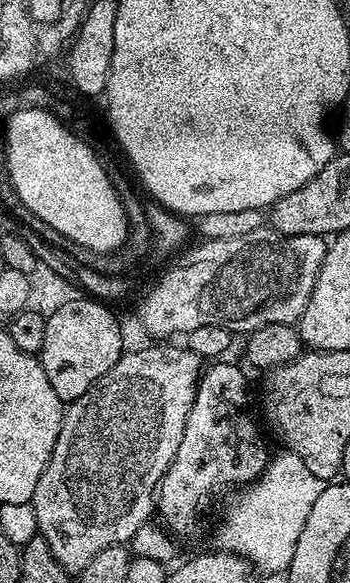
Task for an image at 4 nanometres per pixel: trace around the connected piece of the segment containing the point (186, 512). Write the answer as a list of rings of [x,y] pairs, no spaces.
[[[214,361],[199,374],[196,397],[192,401],[192,409],[188,413],[188,421],[184,425],[184,437],[180,441],[180,449],[176,449],[176,457],[172,457],[170,467],[156,492],[156,511],[167,532],[178,535],[190,535],[202,523],[202,506],[210,499],[213,491],[221,487],[230,487],[233,483],[249,485],[262,475],[262,470],[270,462],[271,452],[266,452],[266,443],[262,440],[263,428],[246,412],[250,403],[250,395],[246,392],[246,375],[234,363]]]

